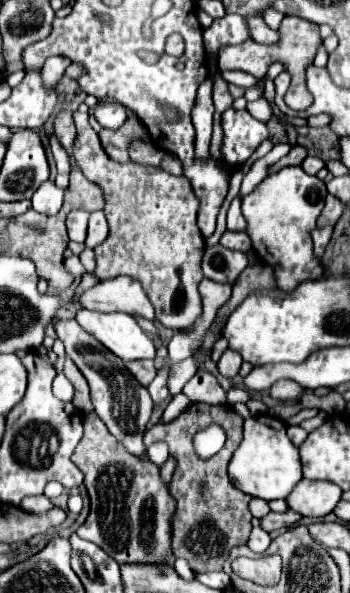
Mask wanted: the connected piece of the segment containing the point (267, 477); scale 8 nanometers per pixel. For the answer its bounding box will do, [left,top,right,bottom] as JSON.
[229,414,303,502]

